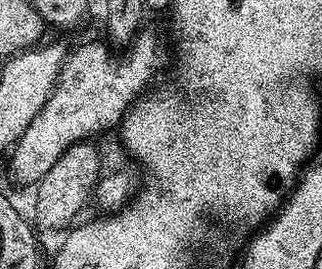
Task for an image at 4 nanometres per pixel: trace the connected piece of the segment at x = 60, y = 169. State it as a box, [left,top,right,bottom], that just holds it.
[32,140,103,231]

